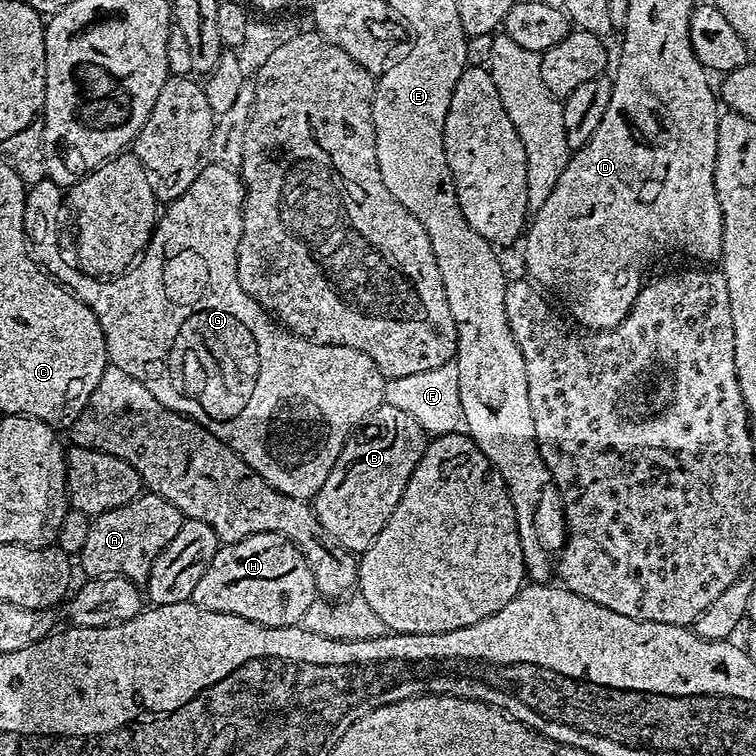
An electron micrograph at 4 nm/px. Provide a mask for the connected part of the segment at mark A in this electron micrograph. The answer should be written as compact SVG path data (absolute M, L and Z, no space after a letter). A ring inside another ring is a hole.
M155 494L135 496L126 506L106 510L100 516L91 517L85 545L78 555L78 564L84 567L84 576L126 576L143 582L148 579L154 558L174 542L186 517L169 500Z

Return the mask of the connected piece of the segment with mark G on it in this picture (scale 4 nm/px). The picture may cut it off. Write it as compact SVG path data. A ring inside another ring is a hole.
M209 162L194 178L194 186L186 190L179 200L171 201L168 208L163 209L162 215L156 221L156 229L152 232L152 240L148 243L148 249L143 256L121 276L111 278L97 278L87 276L80 271L75 263L64 261L60 253L60 203L65 203L66 196L52 178L46 178L42 182L31 185L24 194L24 236L28 240L28 246L37 264L50 276L55 276L59 284L64 285L68 291L76 295L79 300L90 310L94 310L94 318L98 318L98 326L102 326L102 334L106 338L106 350L111 367L118 370L126 370L130 378L138 378L162 406L166 406L171 412L178 412L182 416L193 420L195 424L201 424L214 438L218 438L231 452L241 456L256 473L263 478L274 490L286 494L295 500L311 501L316 491L326 482L330 470L334 470L334 462L338 462L338 454L348 437L367 420L370 413L378 410L384 403L385 376L380 373L378 366L362 350L350 350L350 346L326 346L318 344L314 340L304 340L281 326L246 290L242 290L242 282L238 282L238 242L242 238L242 218L244 217L244 181L240 179L237 169L227 168L215 162Z

